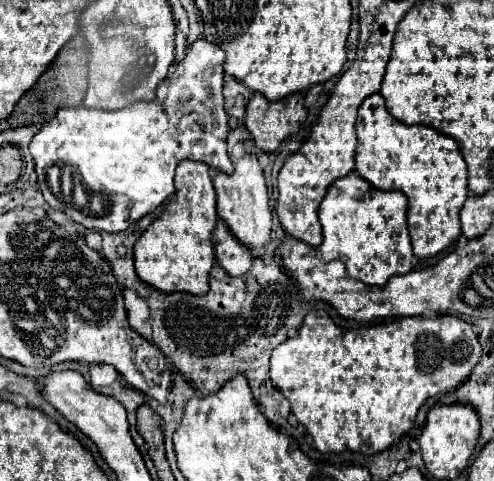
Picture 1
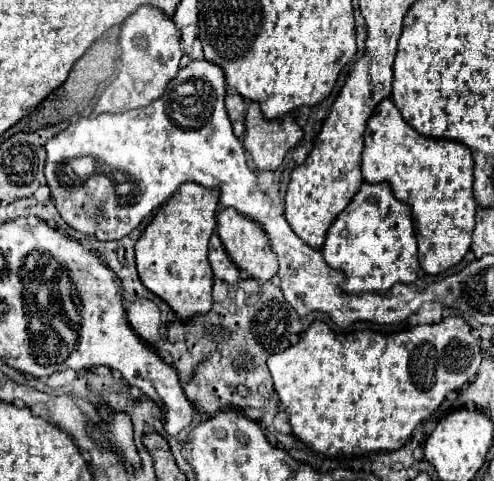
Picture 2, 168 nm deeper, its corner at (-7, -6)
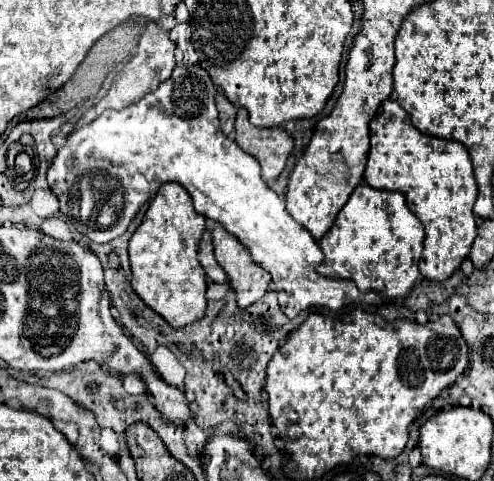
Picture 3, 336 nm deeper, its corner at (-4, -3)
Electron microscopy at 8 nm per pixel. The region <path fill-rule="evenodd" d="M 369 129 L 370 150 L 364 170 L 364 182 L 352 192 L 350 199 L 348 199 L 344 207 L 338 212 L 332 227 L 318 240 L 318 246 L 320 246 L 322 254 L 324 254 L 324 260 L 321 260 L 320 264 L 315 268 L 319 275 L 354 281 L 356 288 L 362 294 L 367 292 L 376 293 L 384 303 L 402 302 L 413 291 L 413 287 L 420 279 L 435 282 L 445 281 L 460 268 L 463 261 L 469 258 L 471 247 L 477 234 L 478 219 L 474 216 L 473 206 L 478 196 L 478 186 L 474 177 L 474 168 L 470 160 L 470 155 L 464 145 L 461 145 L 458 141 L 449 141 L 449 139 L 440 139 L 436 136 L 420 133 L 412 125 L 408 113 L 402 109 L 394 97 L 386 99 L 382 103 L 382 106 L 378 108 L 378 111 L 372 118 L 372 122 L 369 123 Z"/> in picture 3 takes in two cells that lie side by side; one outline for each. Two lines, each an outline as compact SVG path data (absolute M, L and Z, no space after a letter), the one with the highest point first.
M394 97L386 99L378 108L372 122L369 123L369 129L370 150L364 170L365 183L374 189L403 193L410 209L418 216L425 231L423 251L419 261L421 279L445 281L460 268L463 261L469 258L477 234L478 219L474 216L473 206L478 196L478 186L468 150L458 141L420 133L412 125L408 113Z
M365 181L350 195L332 227L318 240L324 260L317 265L319 275L352 280L365 294L378 294L384 303L402 302L421 279L419 261L425 231L410 209L403 193L374 189Z

